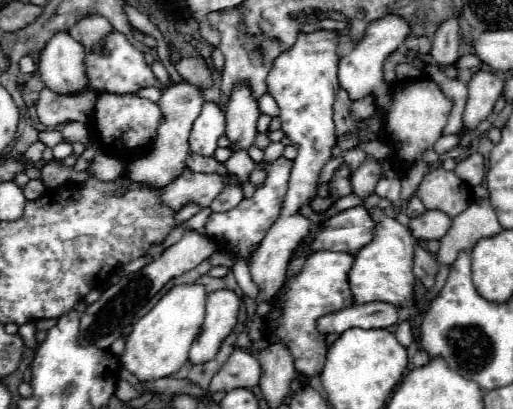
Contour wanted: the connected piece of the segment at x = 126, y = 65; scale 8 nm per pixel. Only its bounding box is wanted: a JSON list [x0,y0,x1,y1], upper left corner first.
[86,32,158,94]

